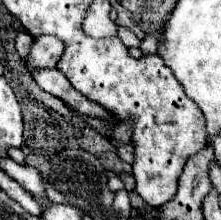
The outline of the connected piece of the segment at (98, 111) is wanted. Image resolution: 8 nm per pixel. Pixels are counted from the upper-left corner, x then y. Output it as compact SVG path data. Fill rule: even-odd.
M43 70L43 72L31 72L31 76L35 74L35 82L49 94L57 96L59 100L63 100L65 104L69 104L71 108L75 108L81 114L87 116L105 116L111 118L109 112L105 112L99 104L95 102L87 102L85 96L81 96L71 84L69 80L59 72L59 70Z

